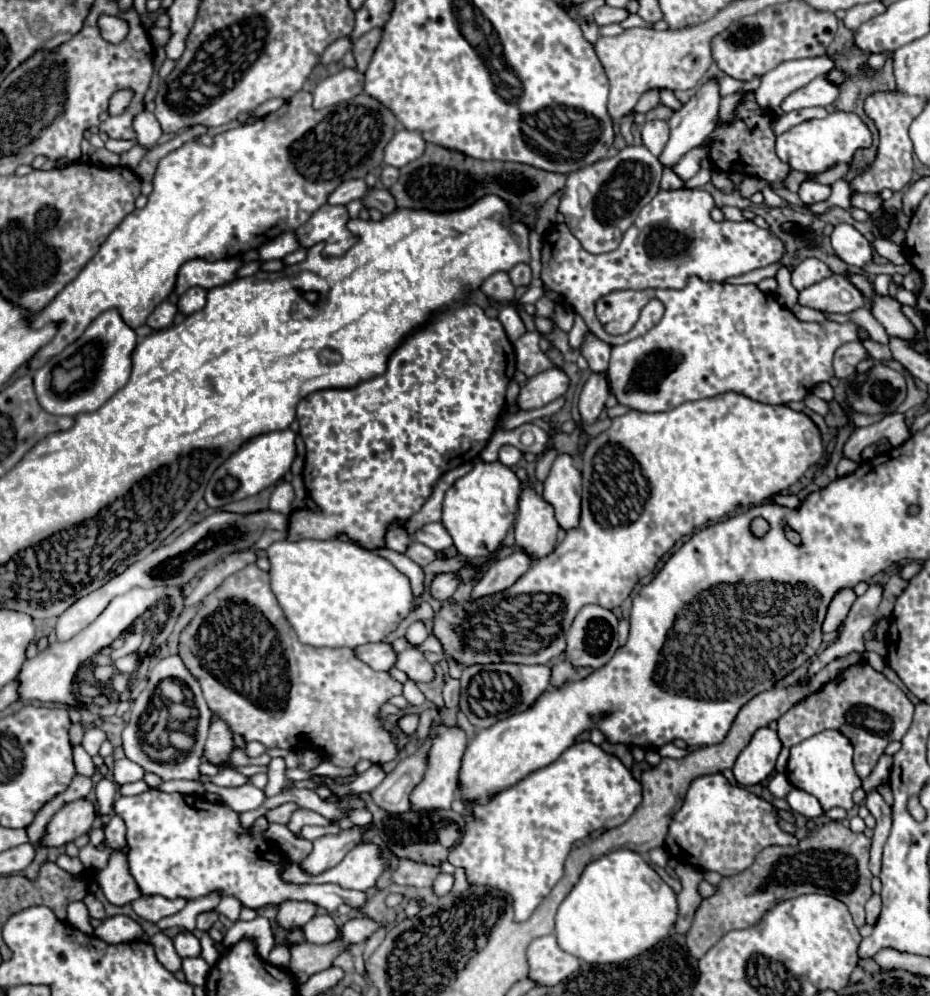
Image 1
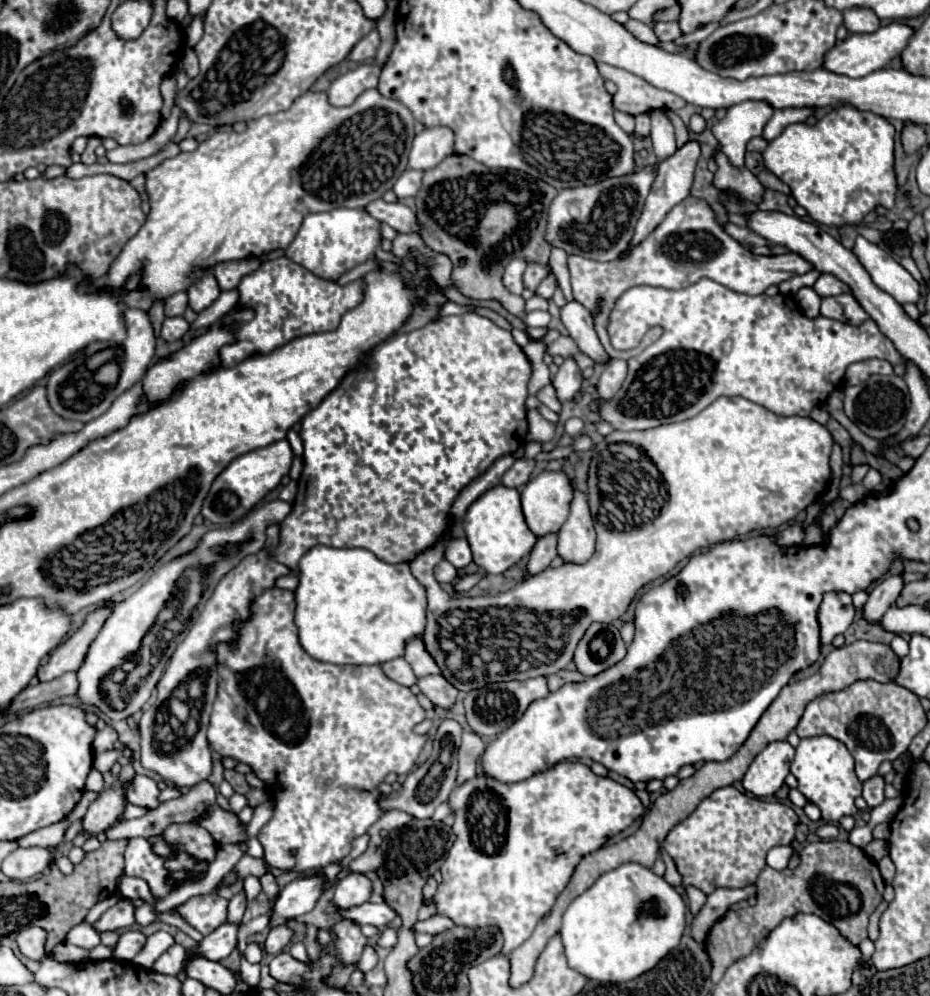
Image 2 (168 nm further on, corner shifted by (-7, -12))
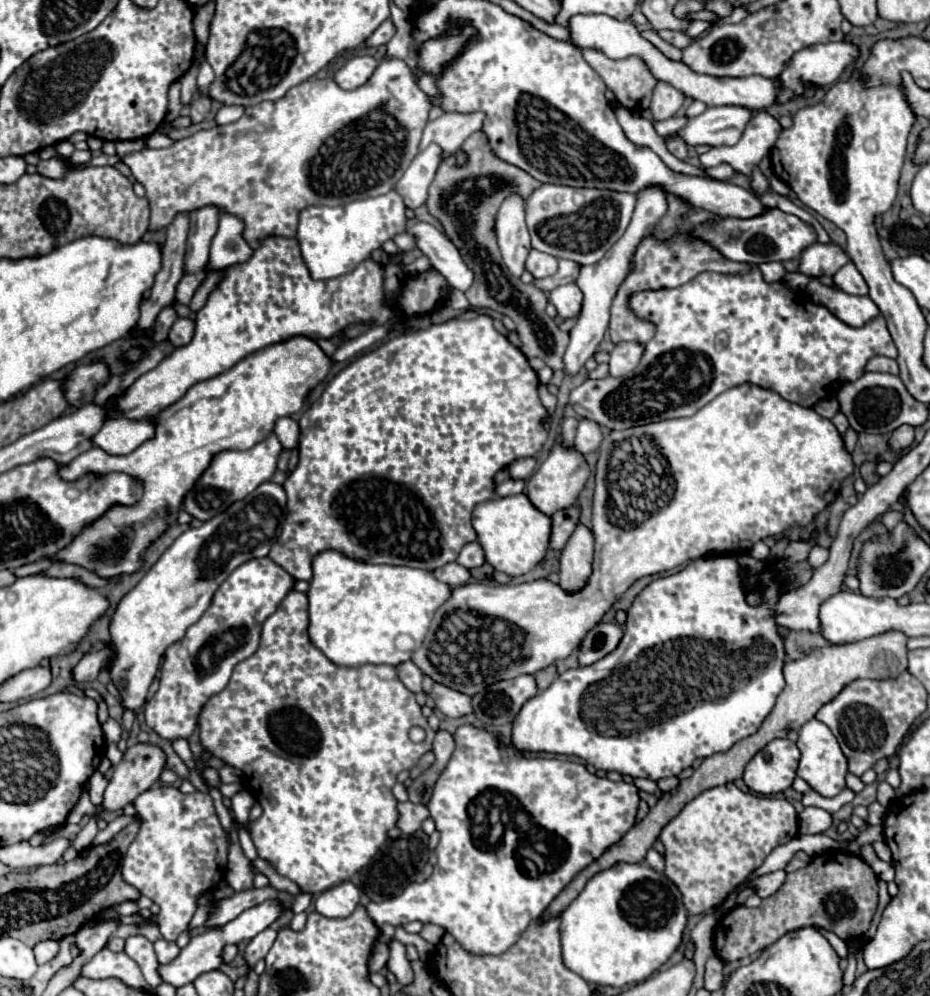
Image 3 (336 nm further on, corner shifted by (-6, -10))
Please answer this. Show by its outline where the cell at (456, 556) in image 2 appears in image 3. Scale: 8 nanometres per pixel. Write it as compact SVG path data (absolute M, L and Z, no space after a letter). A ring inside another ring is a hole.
M479 542L465 544L465 548L459 552L457 562L465 568L479 568L481 564L485 564L485 554L483 554L481 544Z

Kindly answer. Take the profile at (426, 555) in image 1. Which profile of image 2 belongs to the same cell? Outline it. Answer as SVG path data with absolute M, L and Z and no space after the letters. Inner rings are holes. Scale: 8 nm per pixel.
M442 560L436 564L434 568L434 578L440 582L440 584L450 584L454 578L456 578L456 568L448 562L448 560Z

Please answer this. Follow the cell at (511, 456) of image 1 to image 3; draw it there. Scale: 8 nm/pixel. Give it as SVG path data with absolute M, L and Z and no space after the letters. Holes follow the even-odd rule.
M507 480L503 484L497 486L497 496L505 498L505 496L515 496L525 492L525 482L523 480Z

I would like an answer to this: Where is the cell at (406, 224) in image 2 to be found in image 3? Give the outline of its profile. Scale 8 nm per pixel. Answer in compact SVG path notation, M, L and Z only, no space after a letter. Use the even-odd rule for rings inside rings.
M417 218L407 220L407 232L411 232L417 238L417 248L425 256L429 256L431 266L437 268L447 278L451 288L461 292L471 288L475 280L473 272L461 258L459 248L445 234L441 234L431 224L419 222Z

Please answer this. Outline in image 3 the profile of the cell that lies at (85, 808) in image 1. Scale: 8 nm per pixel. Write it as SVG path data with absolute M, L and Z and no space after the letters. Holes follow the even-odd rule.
M149 742L133 744L123 754L123 760L113 768L109 786L105 790L103 808L123 810L141 792L149 790L159 780L165 762L165 752L159 746L153 746Z

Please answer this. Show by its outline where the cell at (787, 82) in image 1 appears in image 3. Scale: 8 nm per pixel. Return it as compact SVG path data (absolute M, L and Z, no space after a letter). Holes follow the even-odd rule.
M709 106L701 116L689 118L687 124L671 136L679 136L689 146L699 144L737 144L741 128L753 118L747 108L737 106Z

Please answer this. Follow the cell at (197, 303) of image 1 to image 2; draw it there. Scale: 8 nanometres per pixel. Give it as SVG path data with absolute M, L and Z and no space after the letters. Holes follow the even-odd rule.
M208 270L198 282L194 282L194 286L188 288L188 298L190 298L190 308L200 314L202 310L206 310L208 306L212 306L212 302L218 298L220 294L220 286L214 278L214 274Z

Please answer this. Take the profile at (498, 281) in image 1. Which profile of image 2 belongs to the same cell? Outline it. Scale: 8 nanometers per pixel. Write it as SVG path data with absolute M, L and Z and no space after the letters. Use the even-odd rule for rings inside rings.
M512 260L512 262L506 266L504 276L502 276L504 286L506 286L512 294L516 294L516 296L522 296L522 290L524 290L524 286L522 286L522 272L524 272L524 270L526 270L526 262L522 262L522 260Z

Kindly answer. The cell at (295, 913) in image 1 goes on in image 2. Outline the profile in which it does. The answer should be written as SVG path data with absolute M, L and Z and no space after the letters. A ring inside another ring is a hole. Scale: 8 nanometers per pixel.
M280 924L280 926L274 926L268 934L268 940L264 944L264 950L270 952L270 954L280 954L294 938L294 930L288 926L288 924Z

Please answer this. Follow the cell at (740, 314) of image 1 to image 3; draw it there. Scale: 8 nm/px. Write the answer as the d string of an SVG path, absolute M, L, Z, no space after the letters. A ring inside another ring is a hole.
M757 266L749 268L745 274L701 272L679 288L639 292L633 296L631 308L637 312L637 316L653 322L657 332L655 338L645 344L645 356L641 358L641 364L635 368L629 382L617 382L613 376L601 380L587 378L569 394L569 404L579 416L595 420L609 430L627 430L667 418L693 416L715 396L743 382L769 388L789 402L813 406L813 384L817 404L819 400L829 398L829 394L835 396L843 384L861 378L869 358L897 358L897 348L883 316L877 316L861 328L847 326L825 306L815 304L809 298L805 300L803 296L799 302L799 294L787 288L783 282L765 282Z

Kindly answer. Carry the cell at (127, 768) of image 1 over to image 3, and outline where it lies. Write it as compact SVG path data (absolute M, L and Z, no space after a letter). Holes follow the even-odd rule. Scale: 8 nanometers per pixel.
M175 786L149 788L133 806L137 808L141 828L127 850L123 880L159 904L159 930L165 940L177 940L197 910L197 898L217 888L225 878L229 852L227 834L215 812L213 798L207 792L183 794Z

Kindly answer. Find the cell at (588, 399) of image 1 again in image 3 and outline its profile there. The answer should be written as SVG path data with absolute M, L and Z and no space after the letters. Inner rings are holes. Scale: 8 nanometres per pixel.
M619 342L615 344L613 352L611 352L611 376L625 376L627 372L635 370L635 366L639 364L641 356L643 356L645 346L639 342Z

